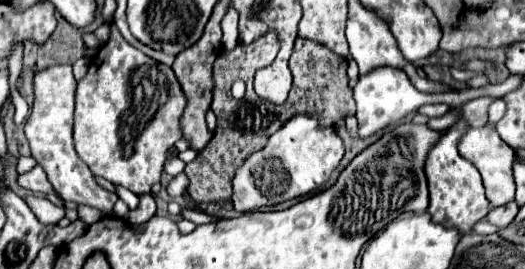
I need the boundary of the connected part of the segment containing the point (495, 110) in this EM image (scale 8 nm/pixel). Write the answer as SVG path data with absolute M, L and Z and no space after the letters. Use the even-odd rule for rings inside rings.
M503 98L495 99L490 105L490 109L488 109L488 115L490 115L490 123L498 123L498 119L502 117L506 112L506 104Z

